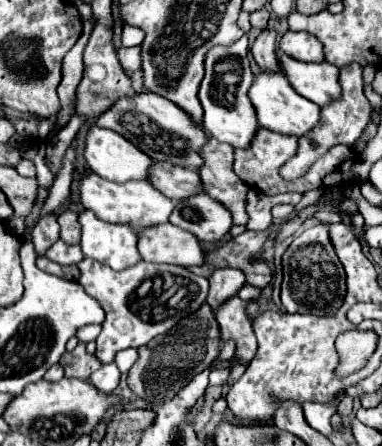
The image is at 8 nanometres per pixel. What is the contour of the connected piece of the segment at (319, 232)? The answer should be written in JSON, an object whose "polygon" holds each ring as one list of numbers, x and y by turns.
{"polygon":[[314,225,302,235,294,237,290,247,282,255,282,305,288,313,334,313,346,295,346,275,342,263,332,247,326,225]]}

